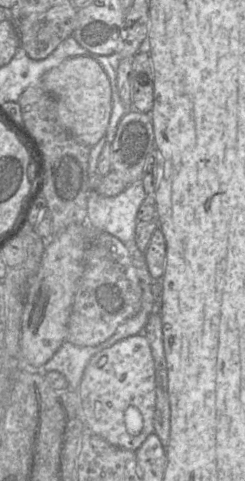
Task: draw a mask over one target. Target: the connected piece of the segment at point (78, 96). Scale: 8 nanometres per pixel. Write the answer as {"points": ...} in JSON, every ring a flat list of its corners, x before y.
{"points":[[86,56,66,59,41,79,45,90,56,101,59,124,79,143,93,147,105,137,112,110,112,89,101,65]]}

